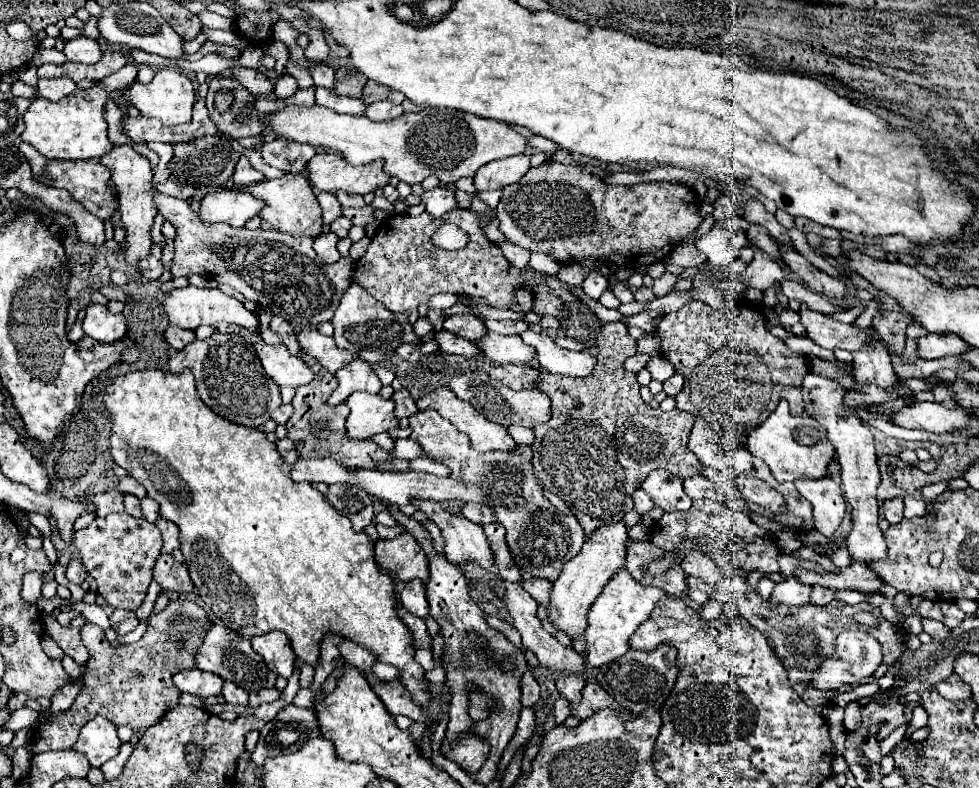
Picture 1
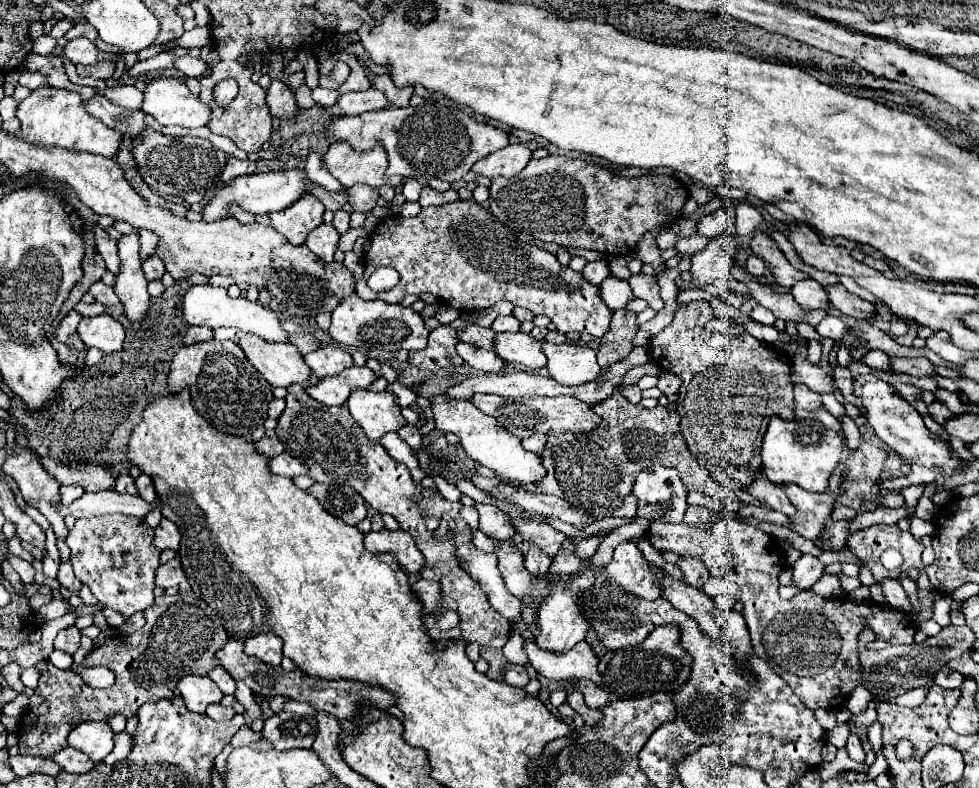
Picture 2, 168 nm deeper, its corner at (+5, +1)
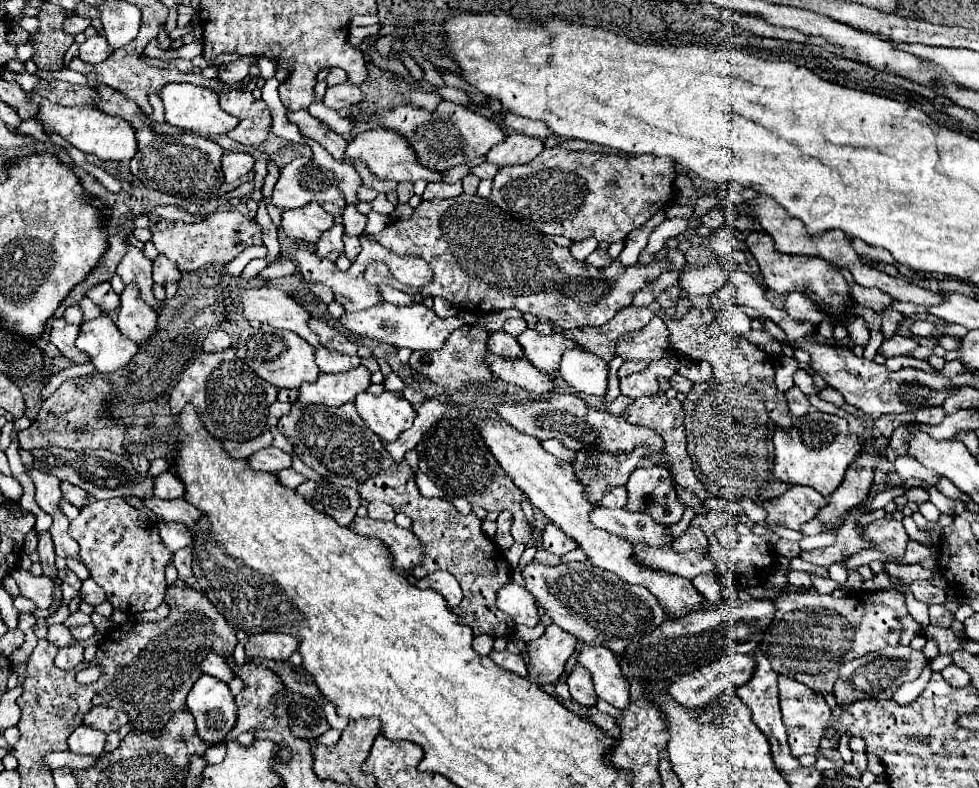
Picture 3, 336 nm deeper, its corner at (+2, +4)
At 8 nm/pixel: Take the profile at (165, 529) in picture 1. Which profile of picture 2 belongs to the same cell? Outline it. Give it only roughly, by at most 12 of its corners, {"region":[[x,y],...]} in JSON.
{"region":[[169,519],[155,529],[155,547],[179,549],[179,529]]}

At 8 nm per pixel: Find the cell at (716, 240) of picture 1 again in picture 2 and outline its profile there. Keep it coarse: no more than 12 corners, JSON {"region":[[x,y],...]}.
{"region":[[719,233],[691,257],[695,283],[729,277],[737,237]]}

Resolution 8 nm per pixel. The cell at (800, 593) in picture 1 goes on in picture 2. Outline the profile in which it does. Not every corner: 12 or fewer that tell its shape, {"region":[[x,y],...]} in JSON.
{"region":[[813,555],[793,565],[793,585],[811,589],[823,575],[823,565]]}

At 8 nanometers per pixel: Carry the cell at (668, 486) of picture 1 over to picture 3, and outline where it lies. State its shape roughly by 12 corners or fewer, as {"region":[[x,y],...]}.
{"region":[[638,468],[628,512],[676,524],[684,506],[666,468]]}

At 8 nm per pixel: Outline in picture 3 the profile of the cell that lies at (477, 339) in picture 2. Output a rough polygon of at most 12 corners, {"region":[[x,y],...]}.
{"region":[[492,332],[488,350],[500,358],[524,358],[518,340],[506,332]]}

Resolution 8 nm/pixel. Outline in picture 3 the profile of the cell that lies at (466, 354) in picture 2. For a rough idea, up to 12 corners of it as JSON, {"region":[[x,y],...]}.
{"region":[[488,352],[486,362],[500,380],[542,396],[552,378],[526,358],[506,360]]}

